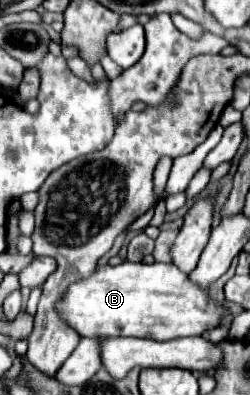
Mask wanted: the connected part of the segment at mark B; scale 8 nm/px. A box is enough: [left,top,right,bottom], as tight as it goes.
[56,261,224,341]

